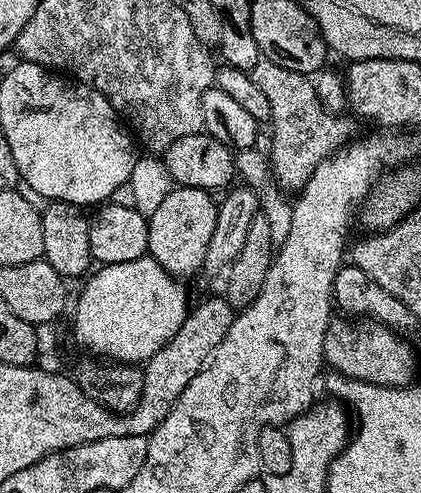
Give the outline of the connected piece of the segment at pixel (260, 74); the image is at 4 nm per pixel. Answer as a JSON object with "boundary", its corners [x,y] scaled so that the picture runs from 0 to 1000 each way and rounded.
{"boundary":[[[620,118],[599,136],[594,152],[603,174],[618,176],[622,191],[632,191],[632,201],[641,207],[646,349],[675,385],[710,385],[777,316],[800,308],[838,282],[836,252],[824,243],[824,233],[779,227],[767,219],[748,168],[720,146],[691,146],[679,142],[679,134],[660,134]]]}

